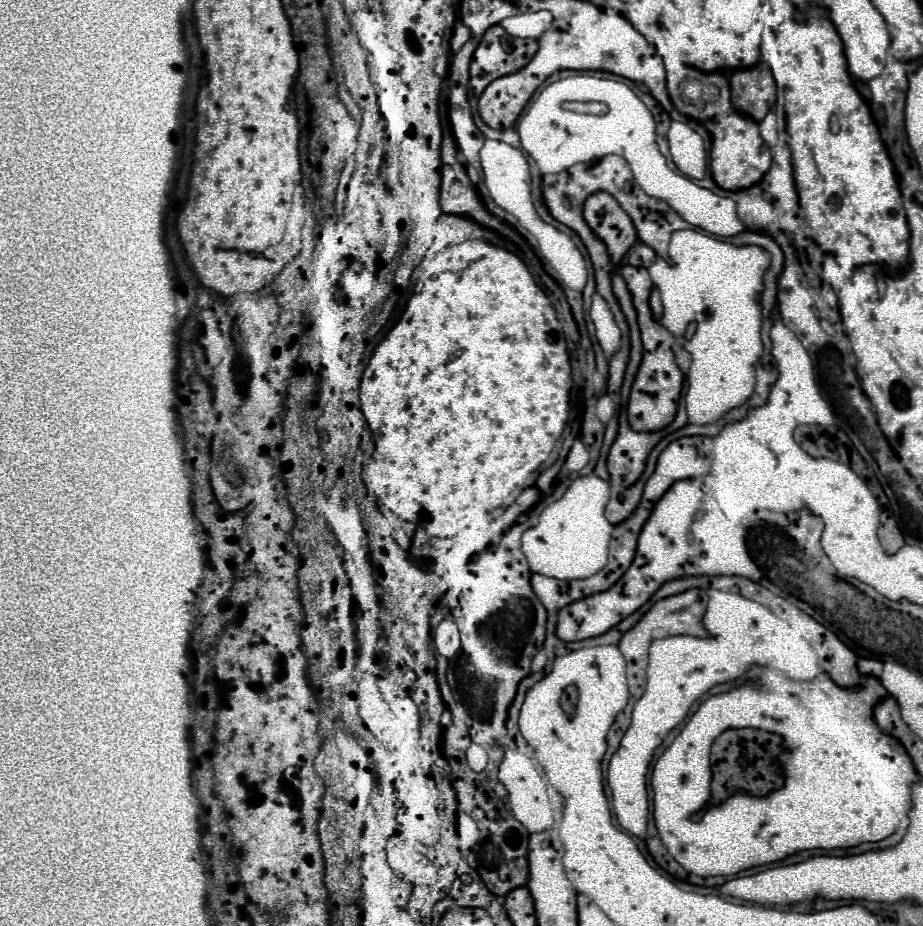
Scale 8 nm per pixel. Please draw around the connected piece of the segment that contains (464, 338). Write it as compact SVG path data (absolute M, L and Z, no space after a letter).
M466 240L462 244L454 244L446 248L442 254L438 254L424 268L424 272L420 274L414 286L414 296L410 298L400 322L388 332L388 336L376 348L374 356L370 358L370 364L362 374L362 384L360 384L362 412L364 418L368 420L372 438L376 442L376 450L362 472L364 484L380 504L392 510L400 520L424 528L428 536L432 538L456 536L472 522L498 514L504 506L514 502L522 490L534 486L538 478L536 474L538 468L550 456L566 426L570 412L570 386L572 386L570 358L562 326L556 318L554 308L550 306L550 300L532 280L526 264L512 252L490 246L484 240Z

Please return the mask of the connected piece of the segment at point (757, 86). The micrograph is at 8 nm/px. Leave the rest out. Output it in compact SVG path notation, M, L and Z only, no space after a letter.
M766 64L734 72L730 88L734 110L756 122L762 122L776 104L776 82Z

